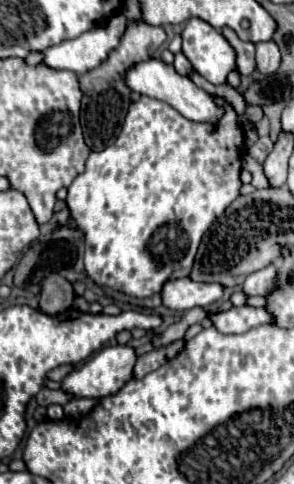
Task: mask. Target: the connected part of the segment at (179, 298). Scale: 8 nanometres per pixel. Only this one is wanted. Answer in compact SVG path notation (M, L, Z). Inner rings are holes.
M189 277L169 281L163 287L163 305L169 309L189 311L193 307L209 307L223 297L223 285L219 283L195 283Z

